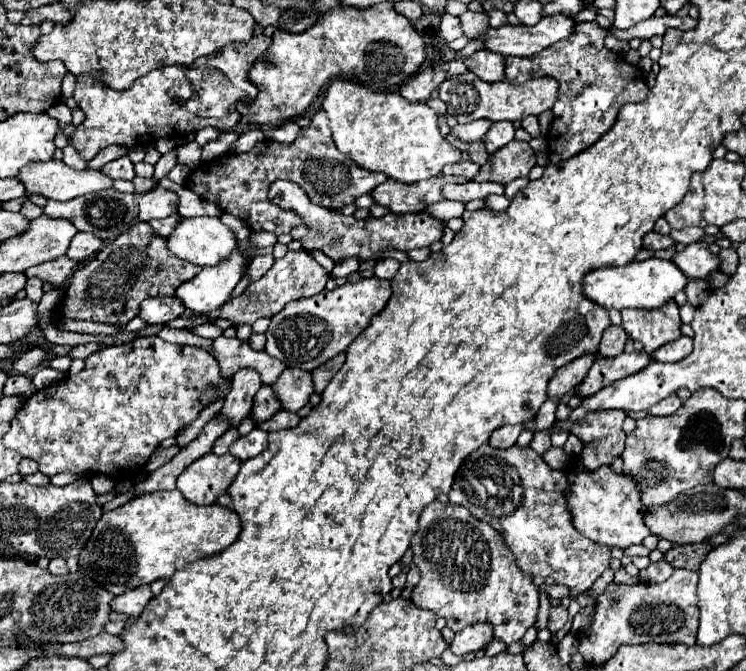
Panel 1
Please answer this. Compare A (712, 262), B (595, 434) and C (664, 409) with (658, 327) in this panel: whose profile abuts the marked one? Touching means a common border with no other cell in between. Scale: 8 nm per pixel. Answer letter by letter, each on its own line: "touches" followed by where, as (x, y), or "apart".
A: apart
B: apart
C: apart

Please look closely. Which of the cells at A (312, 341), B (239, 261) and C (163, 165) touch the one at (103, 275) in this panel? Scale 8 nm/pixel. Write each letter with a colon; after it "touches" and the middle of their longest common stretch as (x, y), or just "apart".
A: apart
B: touches (188, 281)
C: apart

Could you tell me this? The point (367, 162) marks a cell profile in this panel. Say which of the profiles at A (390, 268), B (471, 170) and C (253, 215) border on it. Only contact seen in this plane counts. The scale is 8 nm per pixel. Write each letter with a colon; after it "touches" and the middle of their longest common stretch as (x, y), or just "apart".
A: apart
B: touches (449, 164)
C: touches (346, 155)

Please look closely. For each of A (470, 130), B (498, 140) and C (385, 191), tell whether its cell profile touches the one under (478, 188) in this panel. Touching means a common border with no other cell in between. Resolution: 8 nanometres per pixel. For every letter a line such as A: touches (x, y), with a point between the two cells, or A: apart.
A: apart
B: apart
C: touches (441, 191)

